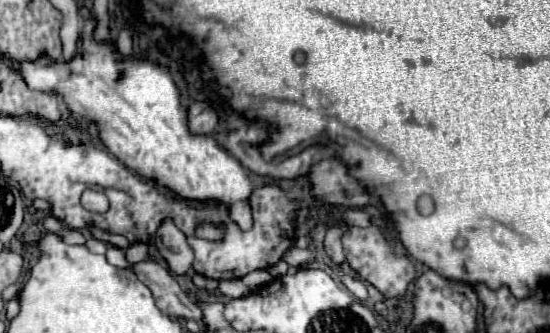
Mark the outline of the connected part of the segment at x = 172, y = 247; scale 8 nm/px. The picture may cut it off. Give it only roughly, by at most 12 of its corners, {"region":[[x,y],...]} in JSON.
{"region":[[171,220],[157,230],[157,248],[171,272],[193,264],[187,236]]}

